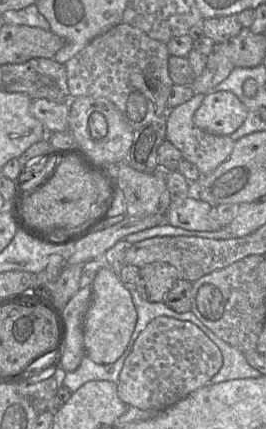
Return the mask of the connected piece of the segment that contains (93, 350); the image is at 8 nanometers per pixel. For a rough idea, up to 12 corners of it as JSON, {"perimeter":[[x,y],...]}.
{"perimeter":[[101,268],[84,316],[85,355],[112,364],[137,322],[118,272]]}

